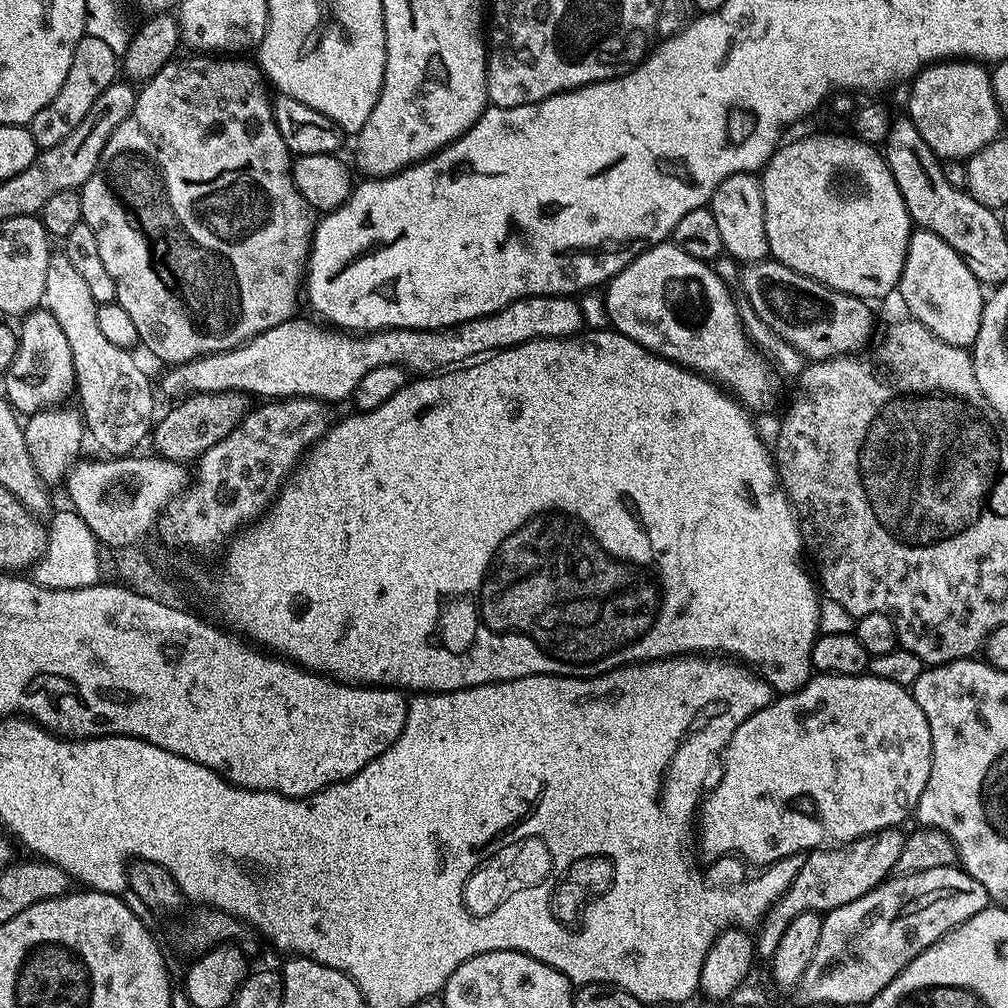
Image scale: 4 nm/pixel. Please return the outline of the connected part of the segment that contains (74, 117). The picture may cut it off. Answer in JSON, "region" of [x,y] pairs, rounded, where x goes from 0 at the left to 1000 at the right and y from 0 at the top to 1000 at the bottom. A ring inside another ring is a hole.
{"region":[[[85,34],[77,46],[73,46],[73,58],[69,58],[69,70],[65,72],[65,81],[62,81],[62,89],[58,89],[56,96],[45,107],[38,109],[38,113],[34,113],[30,130],[37,148],[58,145],[58,141],[62,141],[62,137],[65,137],[85,117],[97,95],[116,79],[117,57],[113,50],[109,50],[105,42]]]}

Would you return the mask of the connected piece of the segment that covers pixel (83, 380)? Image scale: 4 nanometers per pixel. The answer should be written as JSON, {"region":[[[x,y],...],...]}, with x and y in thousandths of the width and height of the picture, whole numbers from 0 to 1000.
{"region":[[[56,252],[51,255],[48,259],[48,267],[46,268],[46,288],[44,289],[44,301],[43,305],[47,306],[50,312],[54,312],[54,315],[58,319],[58,324],[62,326],[62,331],[65,331],[65,339],[69,339],[69,351],[71,352],[71,358],[73,359],[73,367],[75,368],[75,381],[73,384],[74,390],[79,391],[79,401],[77,400],[78,408],[83,414],[83,423],[86,432],[100,444],[100,449],[106,450],[111,454],[118,454],[120,452],[126,452],[128,450],[134,449],[135,444],[139,439],[146,438],[148,436],[149,430],[153,424],[153,412],[151,413],[151,385],[153,389],[153,381],[147,378],[147,373],[145,370],[139,366],[139,361],[137,358],[131,354],[132,350],[125,345],[118,345],[113,343],[113,339],[108,339],[104,333],[101,331],[101,327],[97,323],[97,312],[95,311],[95,301],[93,300],[93,295],[89,293],[89,287],[85,284],[85,279],[79,275],[79,273],[73,269],[73,264],[69,264],[69,260],[63,253]]]}

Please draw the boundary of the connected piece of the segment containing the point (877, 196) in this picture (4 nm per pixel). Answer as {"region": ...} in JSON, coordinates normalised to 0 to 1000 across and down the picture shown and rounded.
{"region":[[[845,133],[841,135],[798,135],[795,139],[786,139],[782,144],[780,143],[771,146],[766,152],[754,175],[756,200],[760,212],[760,240],[765,257],[771,258],[776,264],[784,264],[784,268],[800,276],[811,278],[813,282],[818,282],[820,286],[826,286],[844,294],[852,294],[858,300],[865,300],[868,294],[877,294],[880,290],[888,291],[893,280],[895,264],[899,260],[901,237],[905,235],[907,223],[901,215],[899,200],[895,200],[895,192],[887,181],[887,173],[883,173],[881,160],[877,158],[874,148],[857,139],[850,139]]]}

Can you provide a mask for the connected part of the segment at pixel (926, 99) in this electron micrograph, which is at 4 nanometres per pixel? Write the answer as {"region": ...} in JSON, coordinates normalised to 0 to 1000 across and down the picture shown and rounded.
{"region":[[[938,58],[904,76],[900,118],[907,121],[911,133],[934,160],[955,159],[970,153],[974,145],[993,134],[994,116],[986,97],[983,70],[963,58]]]}

